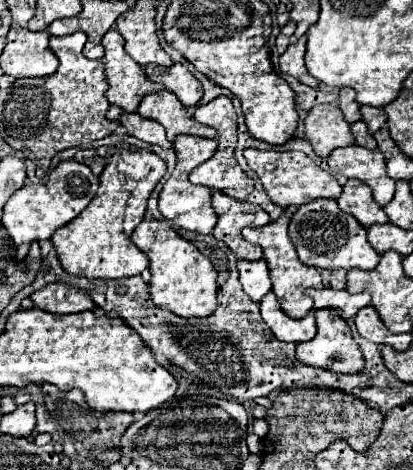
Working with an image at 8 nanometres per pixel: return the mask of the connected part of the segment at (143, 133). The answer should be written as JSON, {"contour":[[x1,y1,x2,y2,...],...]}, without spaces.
{"contour":[[121,113,119,117,119,123,127,129,129,135,145,141,145,143,151,143,151,145,161,145,161,147,171,147,171,143,167,141,165,137,165,129,163,125,151,121,151,119,145,119,141,117,139,113]]}

